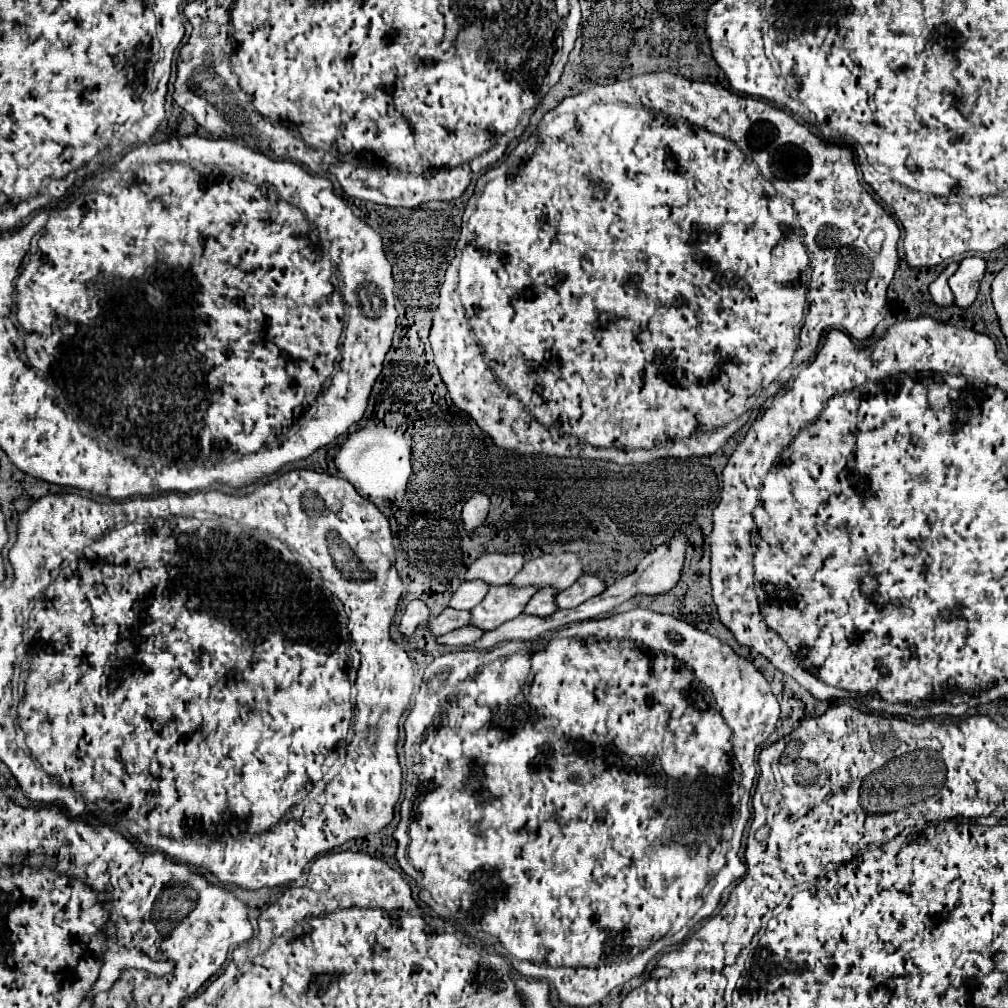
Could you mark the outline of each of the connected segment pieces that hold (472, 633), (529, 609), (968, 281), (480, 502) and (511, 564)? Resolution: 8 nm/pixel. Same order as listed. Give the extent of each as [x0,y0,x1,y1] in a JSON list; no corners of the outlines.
[[437,626,483,648],[523,588,557,618],[949,256,987,308],[461,492,489,536],[465,554,523,586]]

